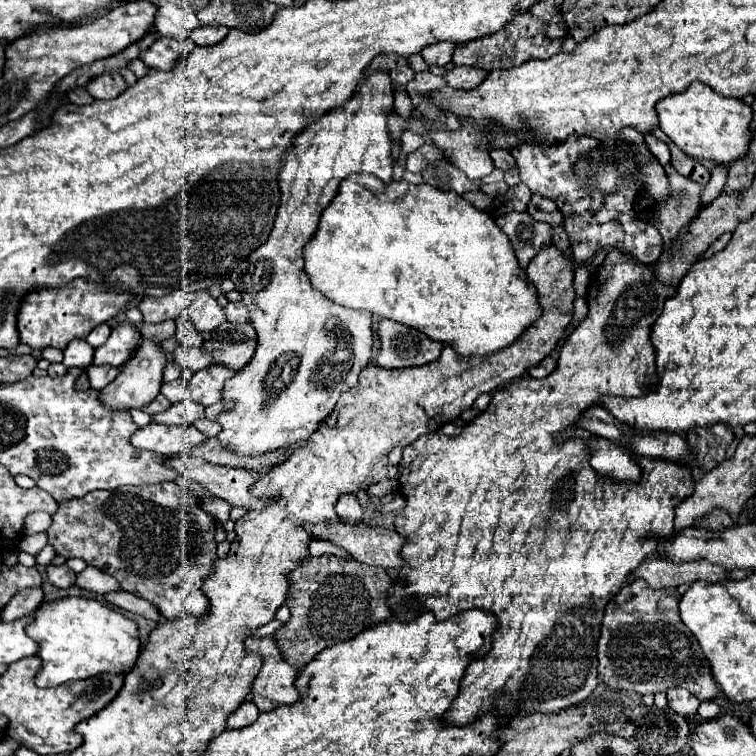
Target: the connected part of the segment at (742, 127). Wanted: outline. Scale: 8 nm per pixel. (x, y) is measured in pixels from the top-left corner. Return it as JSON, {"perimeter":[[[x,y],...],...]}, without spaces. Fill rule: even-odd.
{"perimeter":[[[692,83],[684,93],[658,101],[660,129],[690,157],[716,163],[732,163],[748,153],[752,141],[752,107],[740,99],[726,99],[702,83]]]}

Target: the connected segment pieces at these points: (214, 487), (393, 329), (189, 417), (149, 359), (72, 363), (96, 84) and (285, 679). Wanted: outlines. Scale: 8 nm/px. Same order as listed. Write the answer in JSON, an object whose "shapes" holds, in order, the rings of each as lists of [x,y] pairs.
{"shapes":[[[[192,455],[168,457],[164,465],[172,467],[178,475],[200,483],[214,497],[226,499],[230,505],[246,507],[246,509],[262,509],[266,503],[258,503],[254,495],[250,495],[250,485],[254,483],[254,475],[246,469],[228,469],[220,465],[210,465],[204,459]]],[[[382,319],[378,323],[380,335],[380,351],[378,351],[378,367],[418,367],[430,361],[436,361],[442,351],[442,343],[434,343],[426,339],[420,331],[414,331],[402,323],[394,323],[390,319]]],[[[186,399],[176,405],[170,405],[170,409],[164,413],[156,413],[154,421],[164,425],[192,425],[196,419],[202,417],[204,417],[204,407]]],[[[142,339],[142,347],[138,347],[138,355],[134,355],[134,359],[130,359],[130,363],[120,371],[118,379],[114,379],[114,383],[110,383],[110,387],[102,389],[98,399],[104,407],[108,407],[110,411],[132,411],[132,409],[142,409],[144,405],[148,405],[150,401],[156,399],[156,395],[160,393],[162,387],[162,371],[166,367],[166,361],[170,359],[170,355],[164,355],[160,349],[160,343],[154,345],[148,339]]],[[[78,339],[70,341],[64,349],[64,365],[66,367],[88,367],[92,363],[94,349],[88,345],[88,341]]],[[[102,75],[102,79],[94,79],[90,83],[90,87],[86,87],[86,91],[94,99],[114,99],[120,93],[124,93],[126,87],[128,85],[122,79],[122,75]]],[[[274,637],[246,639],[246,649],[260,653],[264,659],[264,665],[252,685],[254,703],[260,711],[270,711],[276,705],[290,705],[300,699],[298,689],[294,689],[300,669],[282,659],[282,651]]]]}

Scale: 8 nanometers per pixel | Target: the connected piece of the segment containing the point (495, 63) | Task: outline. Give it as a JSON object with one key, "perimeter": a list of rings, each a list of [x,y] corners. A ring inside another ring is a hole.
{"perimeter":[[[530,11],[520,13],[514,19],[510,19],[498,33],[486,35],[482,39],[476,39],[476,41],[470,41],[470,43],[464,43],[462,47],[458,47],[452,63],[492,71],[492,69],[510,69],[510,67],[522,65],[530,59],[548,59],[562,51],[562,39],[550,39],[546,35],[546,27],[548,27],[548,23],[534,17]]]}

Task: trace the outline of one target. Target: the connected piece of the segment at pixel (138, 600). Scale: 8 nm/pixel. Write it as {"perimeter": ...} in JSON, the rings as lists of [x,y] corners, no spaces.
{"perimeter":[[[126,591],[108,593],[108,595],[106,595],[106,601],[112,603],[112,605],[116,605],[116,607],[120,607],[120,609],[124,609],[124,611],[142,615],[142,617],[146,617],[146,619],[150,619],[150,621],[156,621],[156,623],[162,619],[160,611],[158,611],[150,601],[146,601],[146,599],[142,599],[142,597],[136,597],[136,595],[130,595],[130,593],[126,593]]]}

